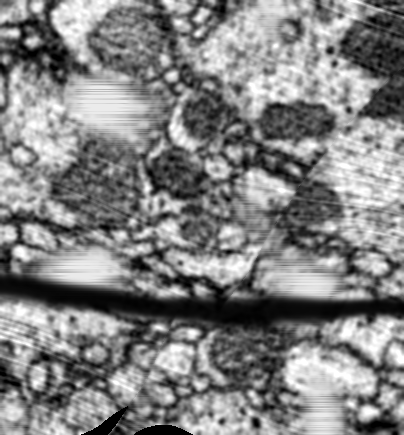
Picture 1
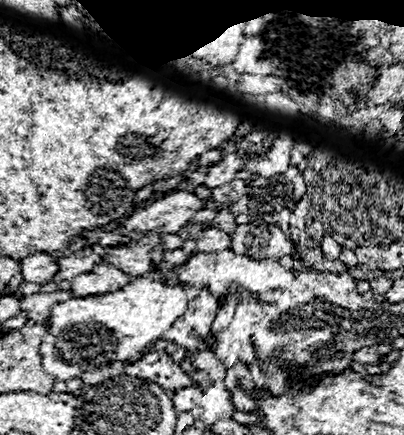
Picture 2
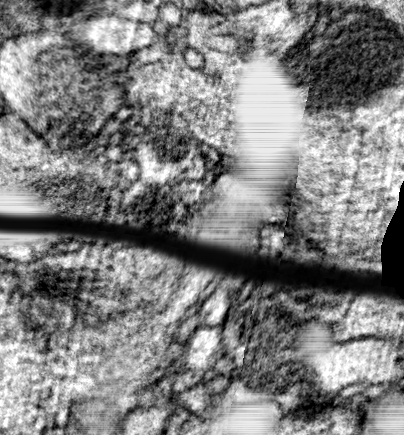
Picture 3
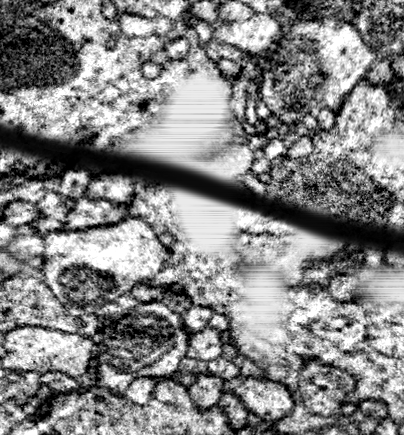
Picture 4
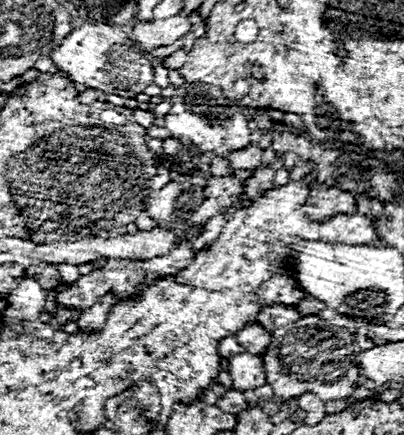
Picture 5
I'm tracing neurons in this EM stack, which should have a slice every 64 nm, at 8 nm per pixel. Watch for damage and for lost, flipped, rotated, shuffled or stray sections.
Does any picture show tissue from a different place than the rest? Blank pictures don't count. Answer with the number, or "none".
none

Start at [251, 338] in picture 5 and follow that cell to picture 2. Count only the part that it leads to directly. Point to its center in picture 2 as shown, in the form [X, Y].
[190, 398]

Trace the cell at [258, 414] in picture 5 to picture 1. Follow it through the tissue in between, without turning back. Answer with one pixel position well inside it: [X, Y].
[162, 396]

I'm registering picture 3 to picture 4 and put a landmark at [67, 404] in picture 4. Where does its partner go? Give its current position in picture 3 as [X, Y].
[343, 423]

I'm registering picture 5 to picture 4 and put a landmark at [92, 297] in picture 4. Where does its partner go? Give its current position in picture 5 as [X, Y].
[356, 313]

